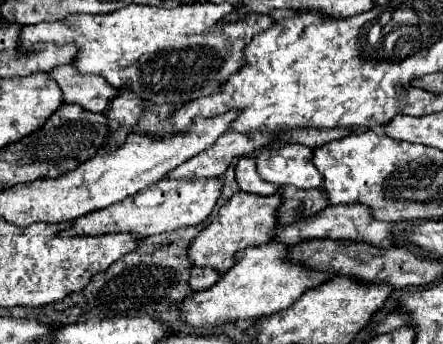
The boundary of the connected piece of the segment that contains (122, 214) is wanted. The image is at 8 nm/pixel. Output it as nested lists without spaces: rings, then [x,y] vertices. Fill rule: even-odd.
[[[162,179],[148,189],[142,189],[140,193],[104,207],[96,213],[86,213],[84,217],[78,217],[72,221],[70,229],[60,231],[58,235],[104,235],[104,233],[134,233],[136,239],[150,237],[156,233],[174,231],[178,227],[198,225],[202,223],[216,205],[216,199],[222,191],[222,179]]]

